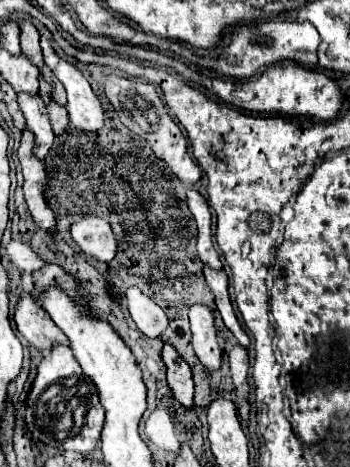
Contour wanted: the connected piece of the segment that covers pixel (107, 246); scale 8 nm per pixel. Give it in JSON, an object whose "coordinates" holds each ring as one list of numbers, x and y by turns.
{"coordinates":[[88,215,78,223,72,223,72,239,80,249,98,261,112,261,116,255,116,239,110,223,102,217]]}

